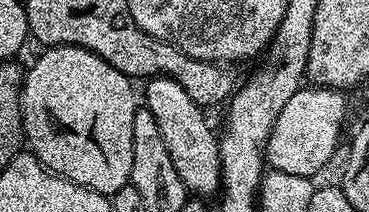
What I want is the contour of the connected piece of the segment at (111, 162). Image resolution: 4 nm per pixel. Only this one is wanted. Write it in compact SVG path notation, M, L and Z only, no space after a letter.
M54 45L43 52L32 66L27 66L24 75L22 119L27 148L58 177L105 195L118 192L132 180L134 115L138 108L138 89L132 86L133 78L110 67L94 51L77 45Z

